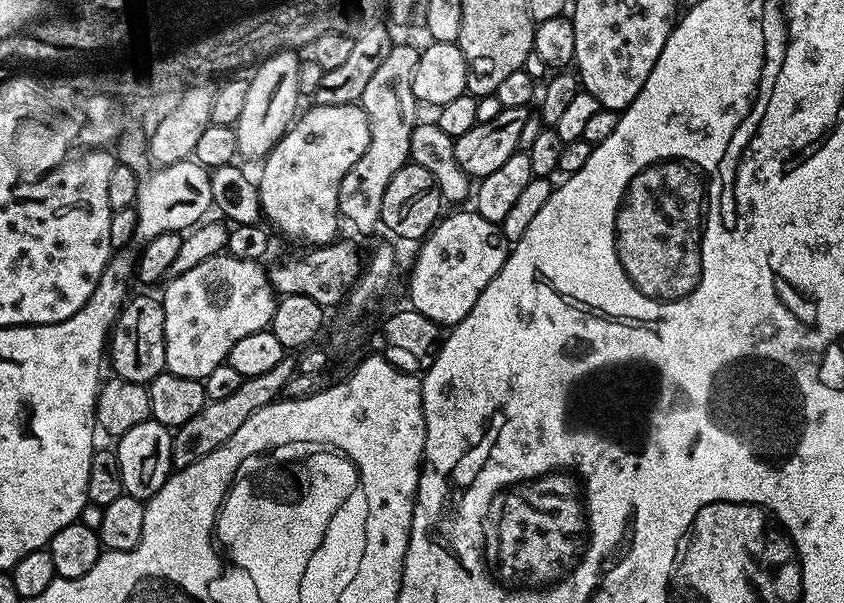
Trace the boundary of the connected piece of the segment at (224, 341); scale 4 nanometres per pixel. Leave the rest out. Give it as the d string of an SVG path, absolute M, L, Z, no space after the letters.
M227 254L198 262L194 270L171 277L163 288L162 303L166 314L164 367L182 378L201 382L214 366L227 361L230 350L234 350L241 338L265 331L271 325L278 299L263 263Z

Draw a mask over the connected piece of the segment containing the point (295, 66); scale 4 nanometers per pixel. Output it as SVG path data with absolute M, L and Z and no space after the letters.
M285 50L260 61L255 65L253 76L248 80L246 107L242 118L238 118L236 129L236 151L248 160L263 161L268 151L282 139L298 116L302 97L298 90L298 74L302 63L295 51Z

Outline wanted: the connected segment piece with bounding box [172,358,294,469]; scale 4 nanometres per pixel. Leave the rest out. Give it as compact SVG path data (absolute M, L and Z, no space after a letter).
M285 358L282 362L278 362L278 366L274 366L274 370L266 370L266 374L245 378L242 386L238 386L238 390L234 390L234 394L229 394L226 398L208 400L204 408L198 410L198 414L194 414L194 418L190 418L190 422L186 422L172 432L173 469L190 466L190 462L198 462L198 458L210 454L210 450L218 450L218 446L222 442L226 442L226 438L230 438L230 434L235 434L246 423L246 418L250 418L250 414L254 414L254 410L262 410L262 406L281 399L282 389L293 375L293 361Z

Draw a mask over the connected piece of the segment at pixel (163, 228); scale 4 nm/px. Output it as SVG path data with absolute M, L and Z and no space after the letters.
M189 158L164 167L153 167L153 172L140 176L136 195L136 234L135 239L147 242L167 232L187 233L209 215L213 207L212 178L209 169Z

